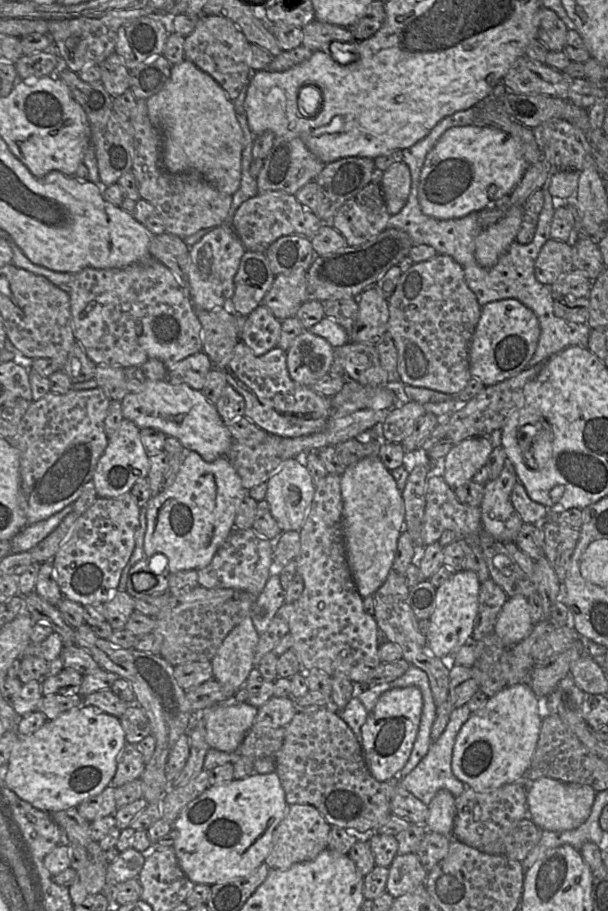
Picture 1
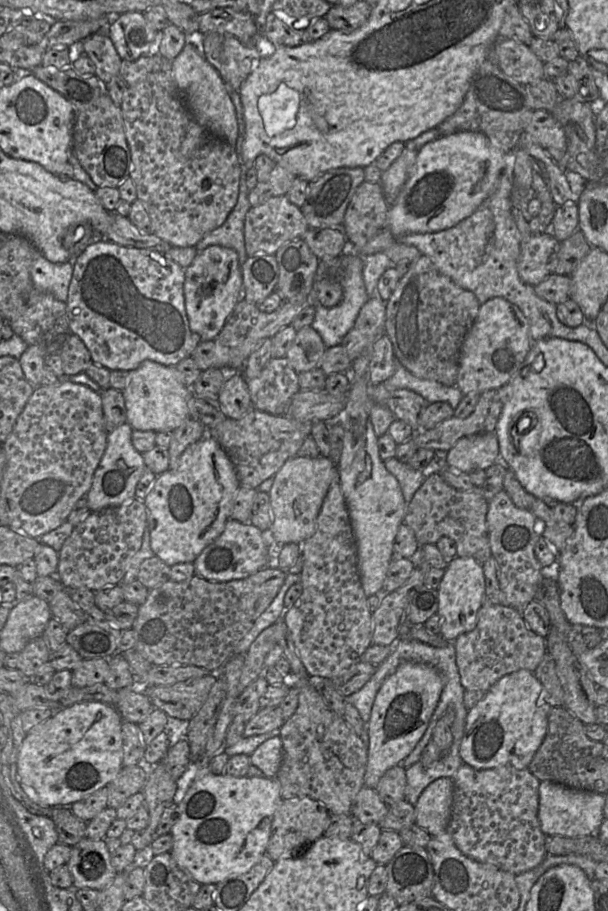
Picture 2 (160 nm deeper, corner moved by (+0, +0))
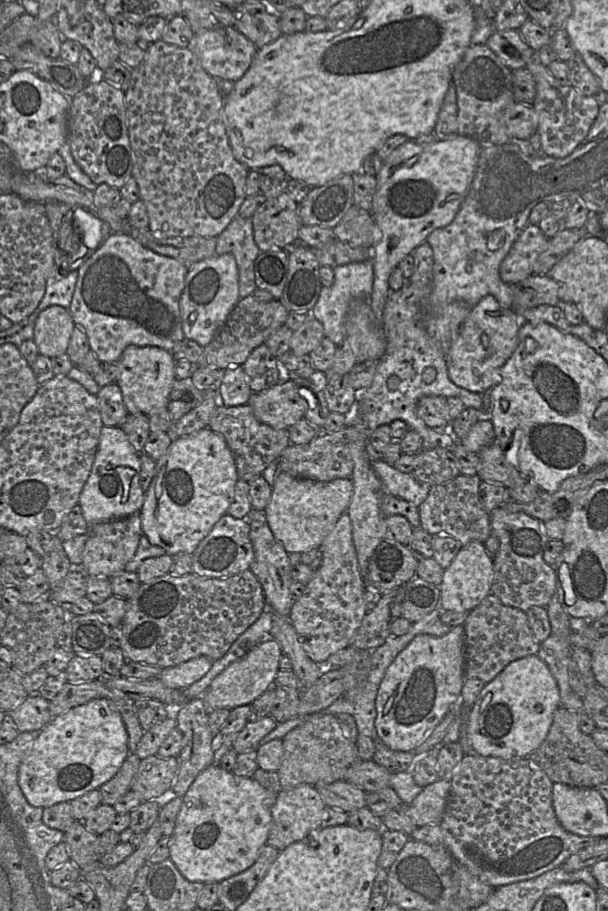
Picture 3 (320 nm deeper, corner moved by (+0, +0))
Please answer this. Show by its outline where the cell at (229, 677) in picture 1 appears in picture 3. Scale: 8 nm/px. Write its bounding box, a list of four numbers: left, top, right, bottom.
[169,765,277,883]

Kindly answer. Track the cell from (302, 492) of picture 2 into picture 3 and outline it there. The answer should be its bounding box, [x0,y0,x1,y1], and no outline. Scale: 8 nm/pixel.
[265,471,353,554]

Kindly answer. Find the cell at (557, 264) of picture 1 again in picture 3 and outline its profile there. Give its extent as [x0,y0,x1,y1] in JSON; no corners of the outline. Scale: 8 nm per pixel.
[500,223,549,284]

